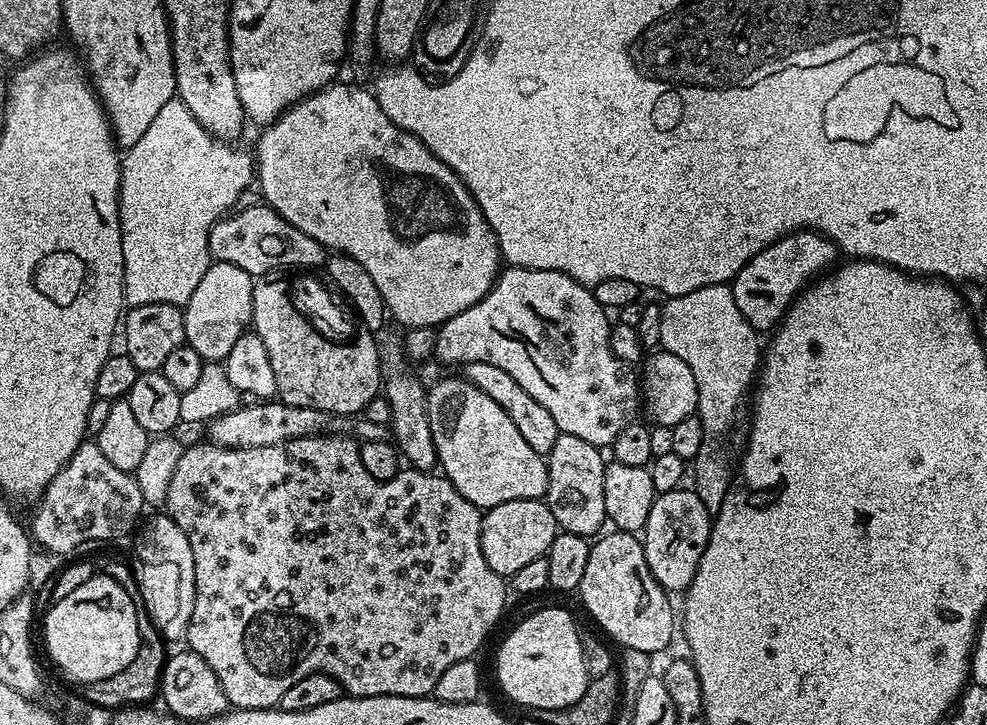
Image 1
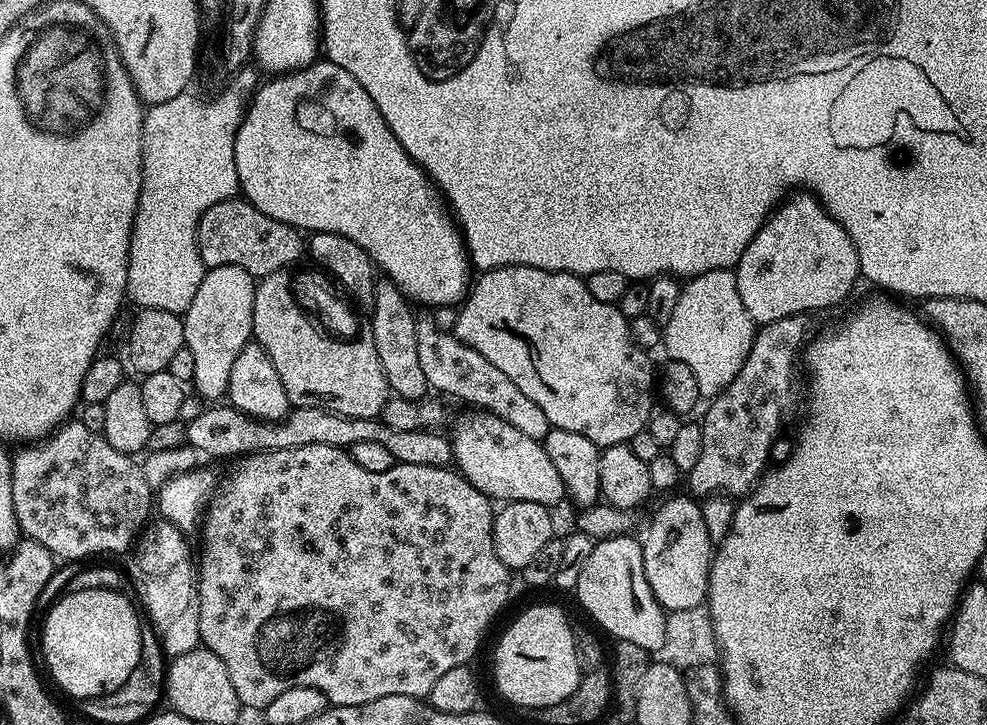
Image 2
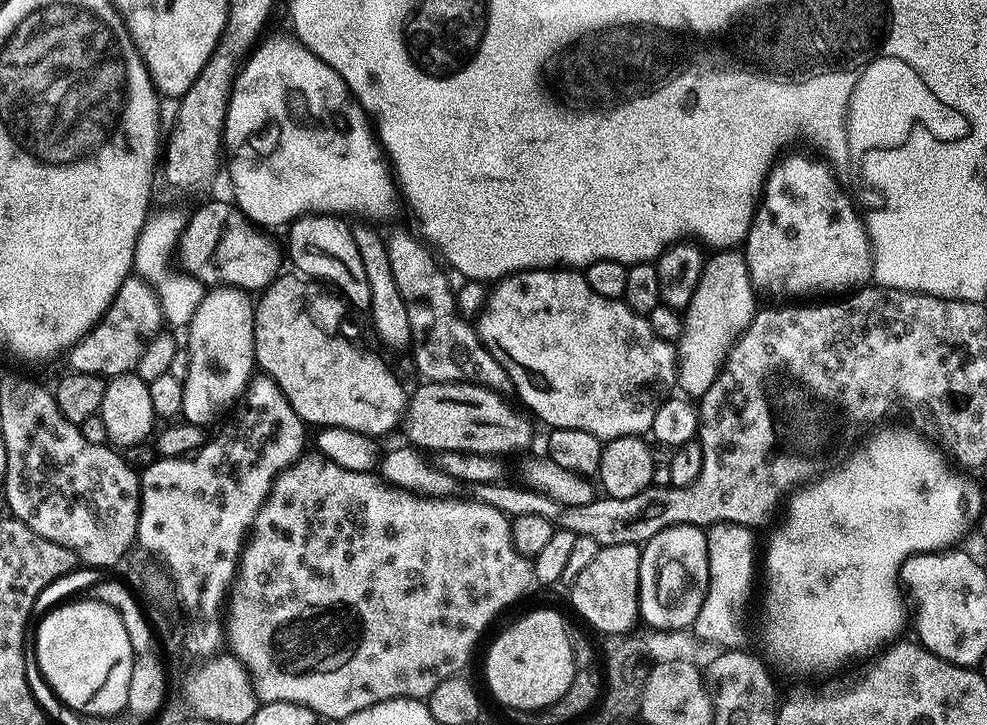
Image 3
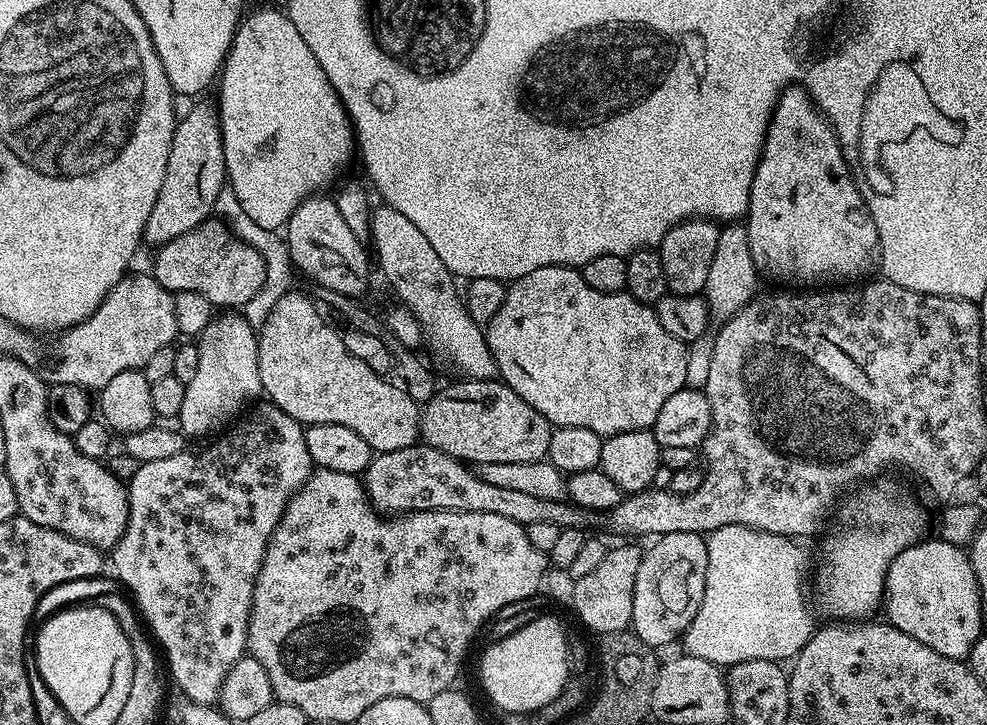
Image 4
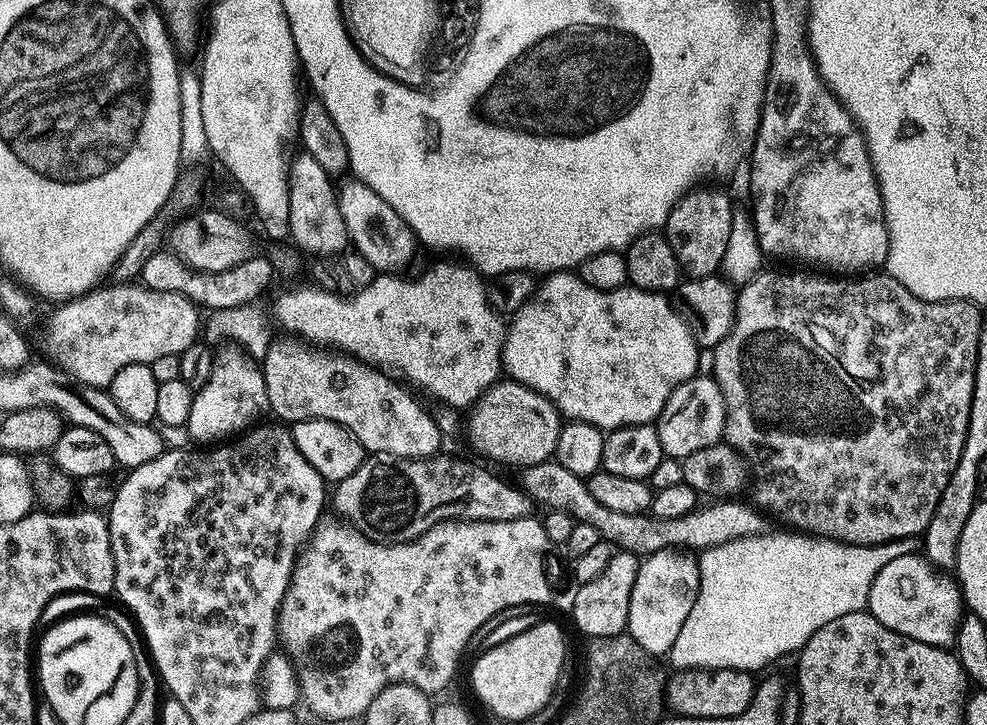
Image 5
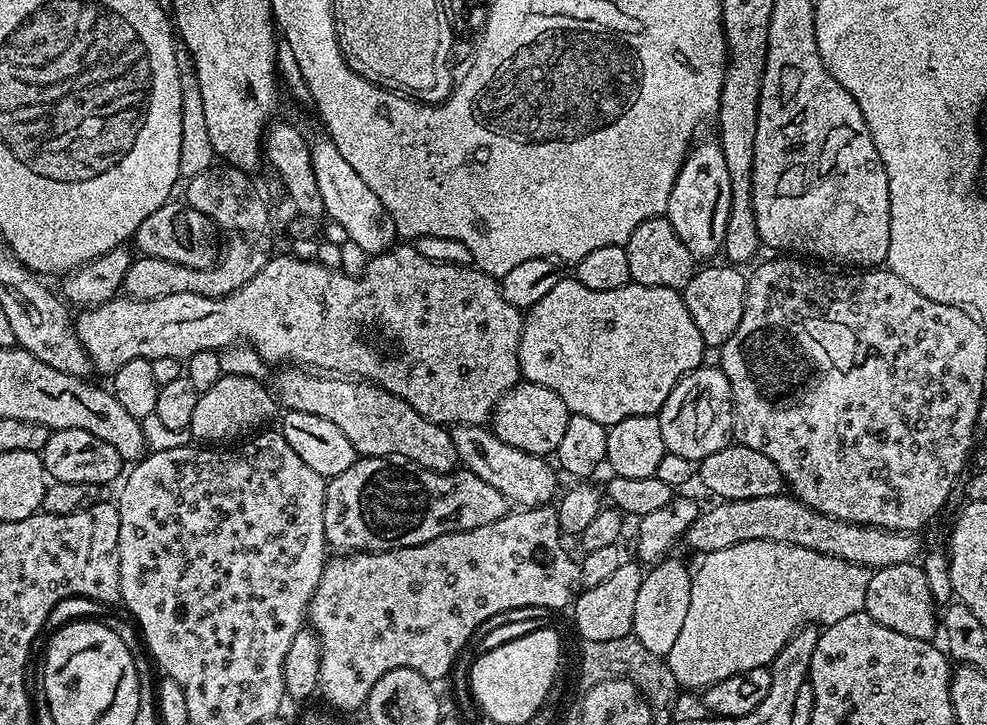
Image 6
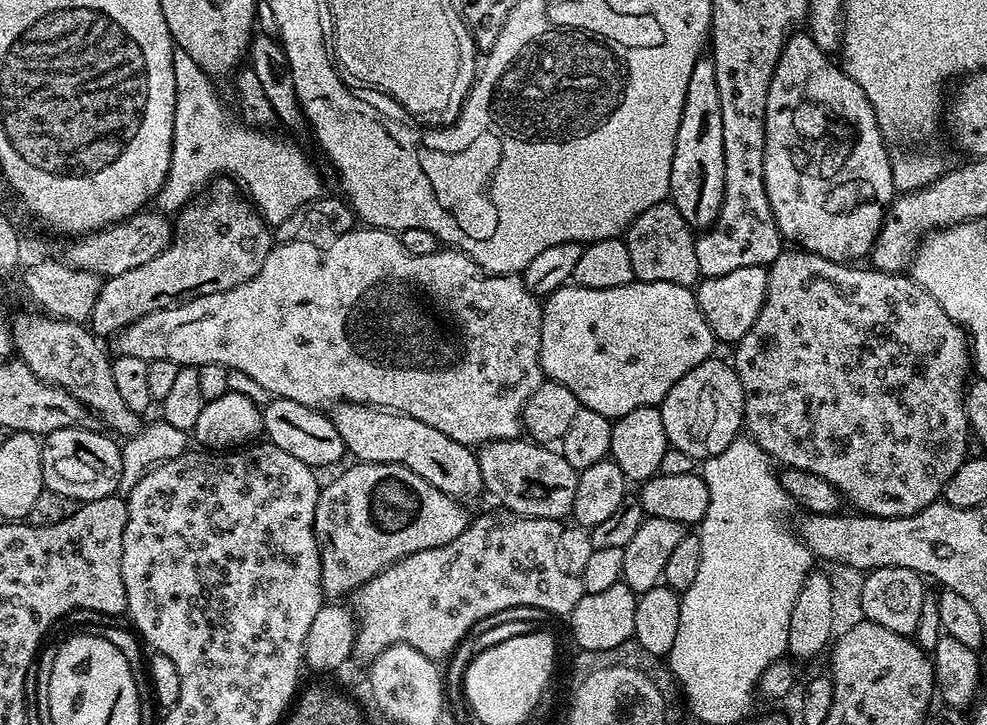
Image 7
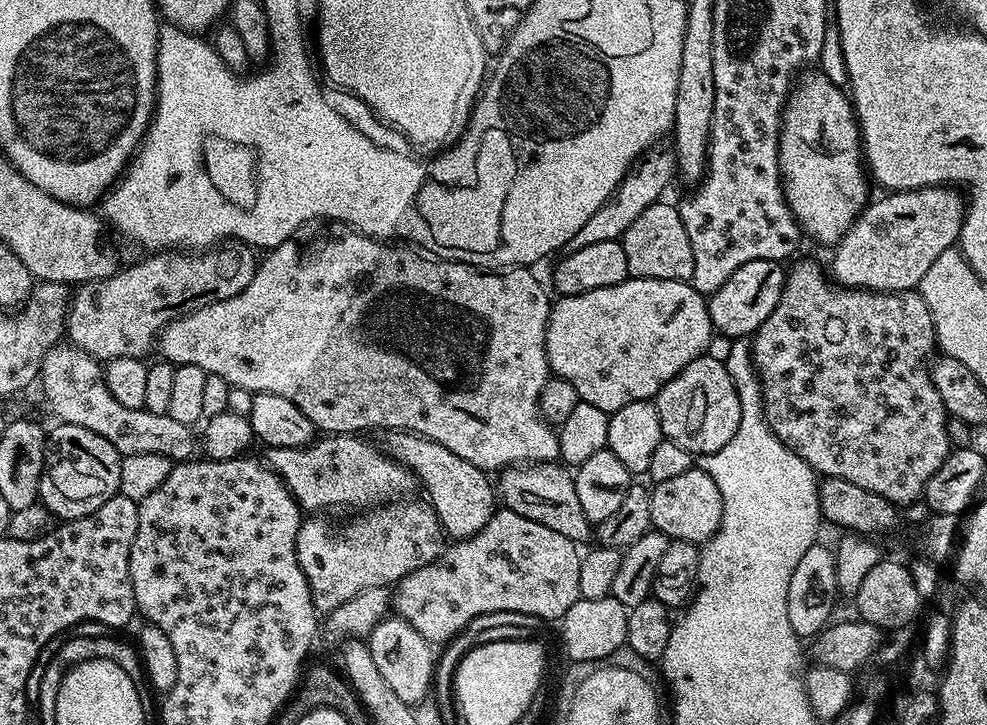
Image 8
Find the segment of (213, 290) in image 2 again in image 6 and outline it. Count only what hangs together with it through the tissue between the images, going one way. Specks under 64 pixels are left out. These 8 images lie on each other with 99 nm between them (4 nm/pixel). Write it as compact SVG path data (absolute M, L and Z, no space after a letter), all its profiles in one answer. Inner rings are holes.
M220 376L218 382L214 382L214 386L210 386L210 390L200 394L198 406L194 406L194 418L190 429L191 439L216 446L219 445L216 444L219 440L236 442L271 425L268 423L271 422L276 408L278 409L278 400L269 389L268 393L263 387L265 385L261 381L252 377Z

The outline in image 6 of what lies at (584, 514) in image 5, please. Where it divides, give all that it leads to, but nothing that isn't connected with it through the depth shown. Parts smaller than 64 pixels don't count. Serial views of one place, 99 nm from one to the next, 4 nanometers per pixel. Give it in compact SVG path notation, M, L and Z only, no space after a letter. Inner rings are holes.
M791 494L770 498L746 498L716 502L712 509L701 511L686 533L686 544L699 554L717 552L751 540L773 540L783 544L797 544L806 550L825 552L847 564L860 564L869 570L907 564L921 555L920 539L916 534L891 532L869 524L855 524L830 518L801 503Z

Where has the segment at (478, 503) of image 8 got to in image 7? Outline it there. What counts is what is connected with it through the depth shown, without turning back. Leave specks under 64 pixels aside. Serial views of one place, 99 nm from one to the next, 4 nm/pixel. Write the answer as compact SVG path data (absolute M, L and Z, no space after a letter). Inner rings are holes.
M347 402L335 405L330 415L338 434L342 436L345 449L351 455L353 452L357 461L365 464L404 464L414 470L414 474L426 478L430 486L438 486L442 494L461 502L469 502L485 491L477 453L469 445L446 438L442 430L434 430L434 426L418 422L418 418L372 405Z

